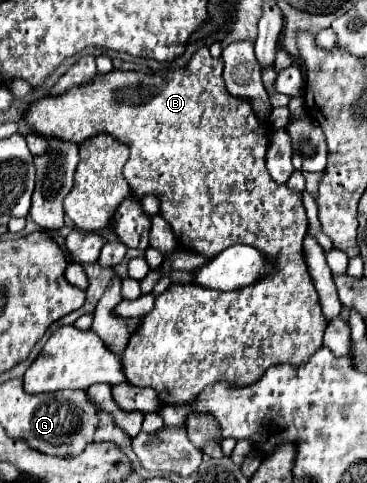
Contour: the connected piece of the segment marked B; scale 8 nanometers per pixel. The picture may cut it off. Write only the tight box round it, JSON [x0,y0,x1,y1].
[24,48,328,404]

